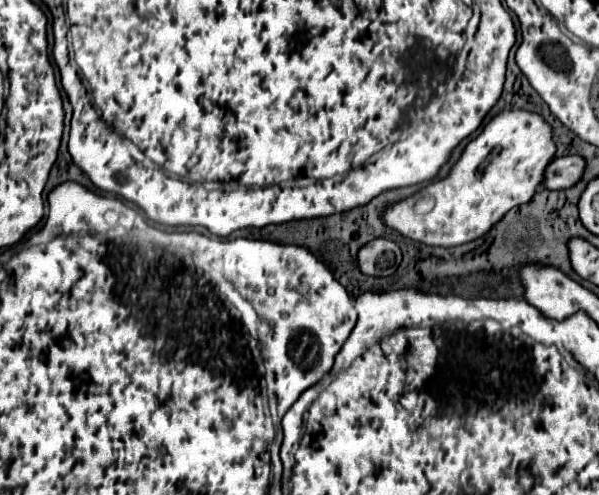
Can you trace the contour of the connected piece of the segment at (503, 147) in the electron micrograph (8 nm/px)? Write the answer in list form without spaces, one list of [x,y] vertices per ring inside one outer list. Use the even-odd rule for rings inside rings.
[[[525,110],[499,112],[483,132],[467,144],[459,164],[453,166],[447,178],[425,186],[405,200],[389,204],[381,210],[381,220],[405,238],[427,246],[459,246],[471,242],[481,238],[511,208],[531,200],[553,154],[555,144],[551,142],[551,126],[539,114]],[[423,194],[431,194],[435,206],[429,214],[417,216],[413,214],[413,204]]]

